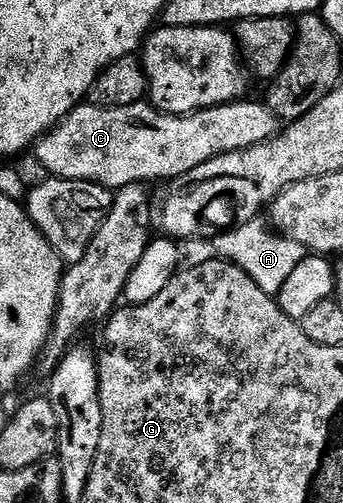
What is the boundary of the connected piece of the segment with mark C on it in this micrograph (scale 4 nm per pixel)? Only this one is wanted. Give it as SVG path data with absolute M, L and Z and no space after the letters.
M149 102L123 107L95 107L83 105L77 107L70 116L63 119L43 135L32 148L32 155L38 158L40 166L56 179L75 179L99 183L101 187L119 189L133 183L151 185L157 179L173 181L184 173L196 169L196 165L204 165L204 161L227 155L233 151L243 151L273 139L280 131L280 120L272 108L265 102L225 103L214 107L211 111L198 111L195 115L169 115L157 111Z

